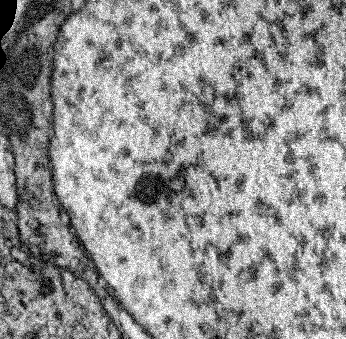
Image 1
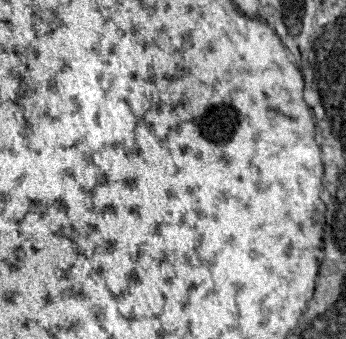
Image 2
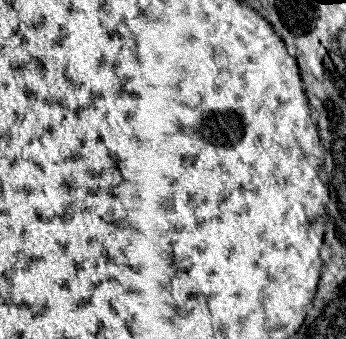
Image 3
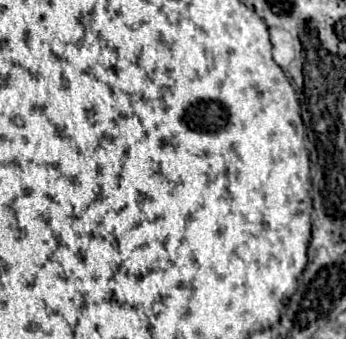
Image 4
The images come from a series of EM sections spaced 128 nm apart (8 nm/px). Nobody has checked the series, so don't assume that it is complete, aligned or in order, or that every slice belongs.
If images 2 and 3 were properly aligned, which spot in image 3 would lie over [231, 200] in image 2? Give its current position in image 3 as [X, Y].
[232, 210]

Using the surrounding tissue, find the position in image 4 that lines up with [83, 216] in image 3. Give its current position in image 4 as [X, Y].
[67, 192]

